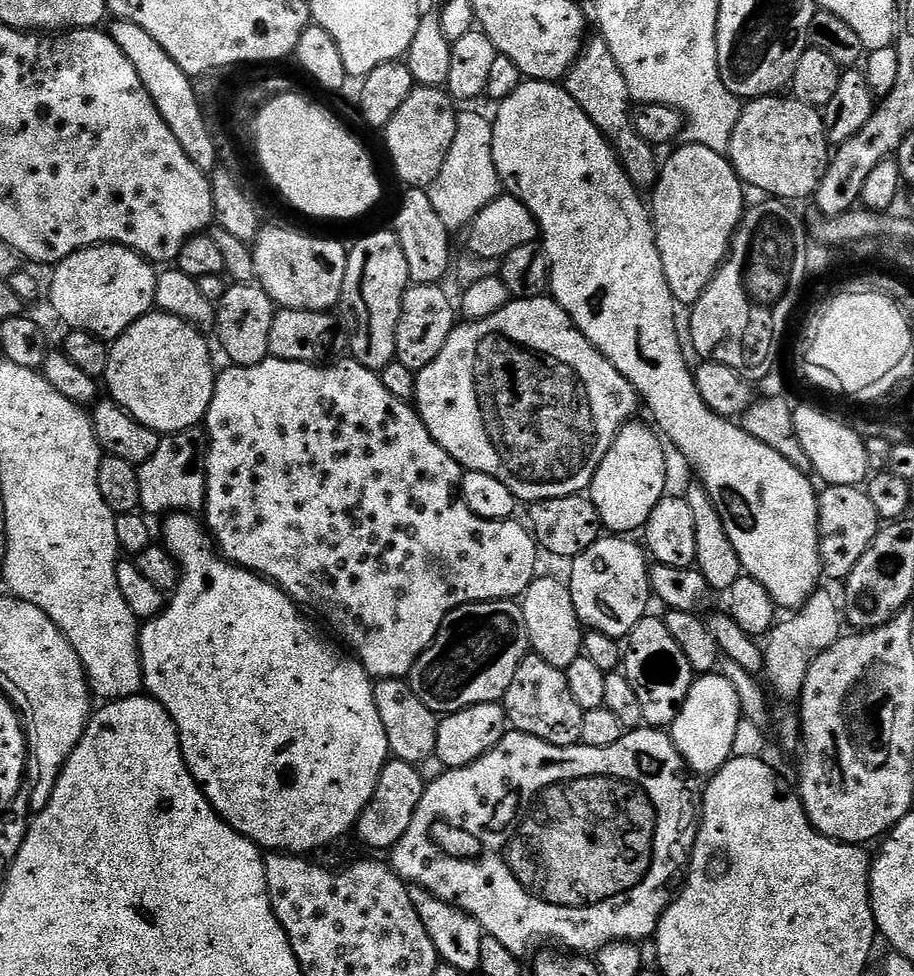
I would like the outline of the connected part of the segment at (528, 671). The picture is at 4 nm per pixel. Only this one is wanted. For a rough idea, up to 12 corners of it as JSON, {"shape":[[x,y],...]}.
{"shape":[[535,654],[502,703],[515,731],[563,748],[585,712],[564,669]]}

